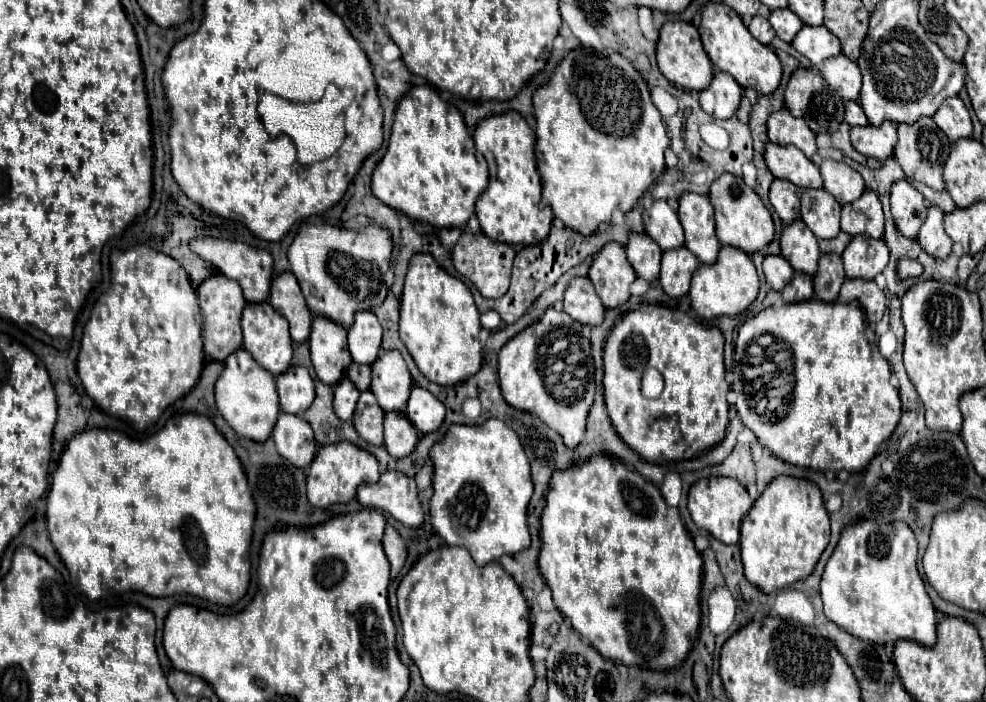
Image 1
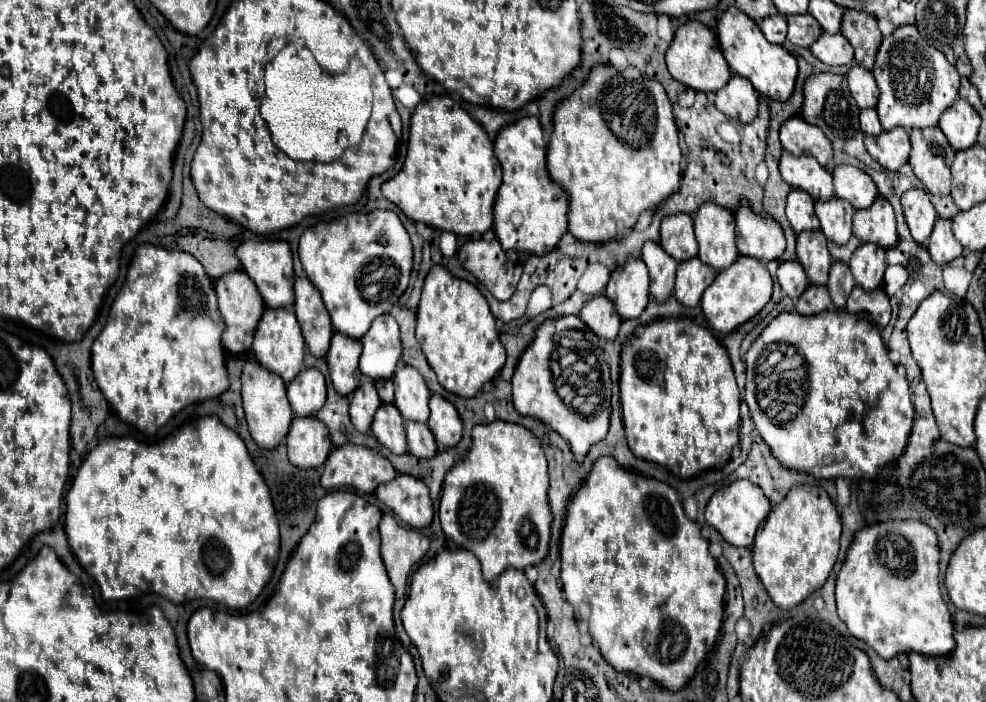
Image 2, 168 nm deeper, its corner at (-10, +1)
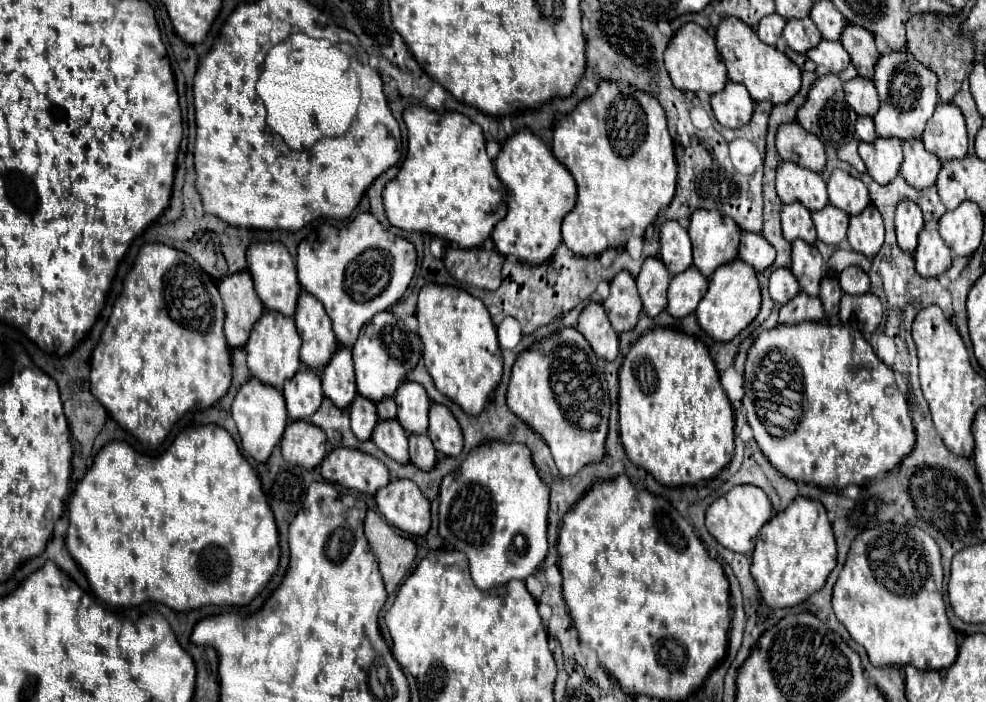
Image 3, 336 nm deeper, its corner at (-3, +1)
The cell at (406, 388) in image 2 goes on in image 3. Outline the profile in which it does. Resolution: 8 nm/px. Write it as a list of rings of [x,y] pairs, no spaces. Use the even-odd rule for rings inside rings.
[[[406,381],[400,385],[400,391],[396,391],[394,399],[398,403],[398,423],[404,427],[404,431],[412,435],[424,435],[428,431],[430,411],[426,389],[420,383]]]

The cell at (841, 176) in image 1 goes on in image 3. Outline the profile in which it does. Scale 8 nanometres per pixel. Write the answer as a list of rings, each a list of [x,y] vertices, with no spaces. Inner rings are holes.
[[[840,169],[832,171],[826,185],[828,185],[830,203],[846,211],[848,215],[862,213],[862,209],[870,203],[866,185],[860,179],[848,175],[846,171],[840,171]]]

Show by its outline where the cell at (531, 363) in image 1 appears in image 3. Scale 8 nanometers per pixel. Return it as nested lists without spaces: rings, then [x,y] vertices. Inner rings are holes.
[[[560,329],[552,337],[520,353],[512,367],[506,399],[508,409],[546,439],[556,467],[564,477],[576,475],[582,467],[598,463],[604,457],[610,417],[604,363],[600,363],[578,331]]]

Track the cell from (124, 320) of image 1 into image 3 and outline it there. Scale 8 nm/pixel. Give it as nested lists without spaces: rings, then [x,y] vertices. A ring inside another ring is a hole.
[[[152,243],[152,245],[144,245],[136,257],[136,263],[132,267],[132,271],[126,275],[124,279],[124,291],[122,295],[116,299],[112,315],[108,319],[108,325],[100,337],[100,343],[96,345],[94,353],[92,353],[92,375],[90,375],[90,391],[92,395],[106,407],[106,411],[112,415],[112,419],[124,427],[126,431],[130,431],[142,445],[146,445],[148,449],[158,449],[162,445],[162,441],[166,439],[166,435],[170,433],[172,425],[186,413],[192,409],[208,409],[214,403],[218,403],[230,389],[230,381],[232,381],[232,367],[230,367],[230,347],[226,343],[224,337],[224,319],[226,319],[226,311],[224,311],[224,303],[220,299],[216,281],[186,253],[176,251],[168,245],[160,245],[160,243]]]

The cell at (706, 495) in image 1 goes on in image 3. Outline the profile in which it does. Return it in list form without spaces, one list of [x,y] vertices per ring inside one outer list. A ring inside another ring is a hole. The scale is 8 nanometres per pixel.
[[[736,485],[730,493],[716,499],[708,507],[708,511],[706,511],[706,529],[710,531],[710,535],[720,545],[724,545],[724,547],[728,547],[732,551],[750,555],[754,551],[758,531],[770,521],[770,517],[772,517],[772,503],[766,497],[766,493],[760,491],[760,487]]]

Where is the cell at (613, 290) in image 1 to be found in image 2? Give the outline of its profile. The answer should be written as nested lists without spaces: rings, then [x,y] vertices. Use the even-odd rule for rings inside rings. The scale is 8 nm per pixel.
[[[627,257],[627,261],[611,273],[605,295],[623,319],[639,317],[649,299],[649,271],[643,259]]]

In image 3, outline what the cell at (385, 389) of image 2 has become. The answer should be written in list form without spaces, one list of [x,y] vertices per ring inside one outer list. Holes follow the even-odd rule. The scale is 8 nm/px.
[[[384,399],[376,407],[378,407],[380,419],[396,419],[396,401],[394,399]]]

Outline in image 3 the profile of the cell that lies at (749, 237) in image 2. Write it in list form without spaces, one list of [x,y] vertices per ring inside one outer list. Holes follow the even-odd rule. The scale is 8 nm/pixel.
[[[742,231],[740,253],[738,253],[740,261],[748,263],[756,273],[762,273],[774,263],[774,257],[776,257],[774,247],[760,233]]]

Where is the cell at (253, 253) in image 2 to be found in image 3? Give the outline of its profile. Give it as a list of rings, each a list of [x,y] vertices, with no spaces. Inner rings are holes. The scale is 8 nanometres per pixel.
[[[254,243],[248,249],[248,271],[254,277],[256,293],[260,295],[262,303],[270,311],[278,311],[282,315],[292,317],[296,311],[296,301],[300,295],[300,283],[296,279],[296,263],[290,257],[288,249],[282,243]]]

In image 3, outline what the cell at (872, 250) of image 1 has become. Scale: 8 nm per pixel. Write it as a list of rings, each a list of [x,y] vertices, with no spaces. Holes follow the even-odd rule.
[[[846,267],[838,275],[838,281],[840,281],[842,291],[850,295],[864,295],[868,293],[868,287],[870,287],[870,279],[860,267]]]

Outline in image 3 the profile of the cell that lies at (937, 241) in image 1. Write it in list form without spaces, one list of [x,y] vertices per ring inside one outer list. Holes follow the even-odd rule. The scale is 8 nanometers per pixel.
[[[926,225],[918,235],[918,247],[914,251],[916,273],[924,277],[938,277],[952,265],[952,251],[940,239],[936,225]]]

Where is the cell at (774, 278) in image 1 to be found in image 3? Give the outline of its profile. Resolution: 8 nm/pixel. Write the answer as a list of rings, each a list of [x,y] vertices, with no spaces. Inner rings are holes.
[[[776,269],[770,275],[770,297],[776,305],[784,305],[788,303],[792,297],[796,297],[800,293],[800,285],[796,283],[796,277],[792,275],[790,269]]]

